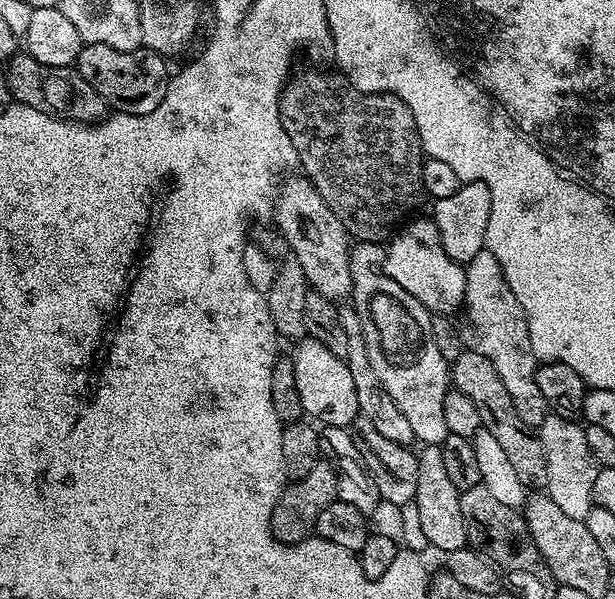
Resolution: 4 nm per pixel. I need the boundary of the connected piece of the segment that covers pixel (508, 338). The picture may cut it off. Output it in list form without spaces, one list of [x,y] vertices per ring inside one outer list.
[[[487,249],[480,252],[465,267],[465,323],[460,323],[461,345],[466,350],[479,352],[479,356],[487,356],[491,364],[495,364],[495,372],[499,372],[499,380],[507,387],[511,401],[515,404],[515,412],[523,424],[531,428],[540,428],[543,420],[551,413],[547,400],[543,400],[543,392],[539,392],[539,384],[535,384],[535,372],[538,368],[537,357],[531,352],[531,340],[527,332],[527,320],[519,300],[515,300],[515,292],[507,284],[503,276],[503,268]]]

